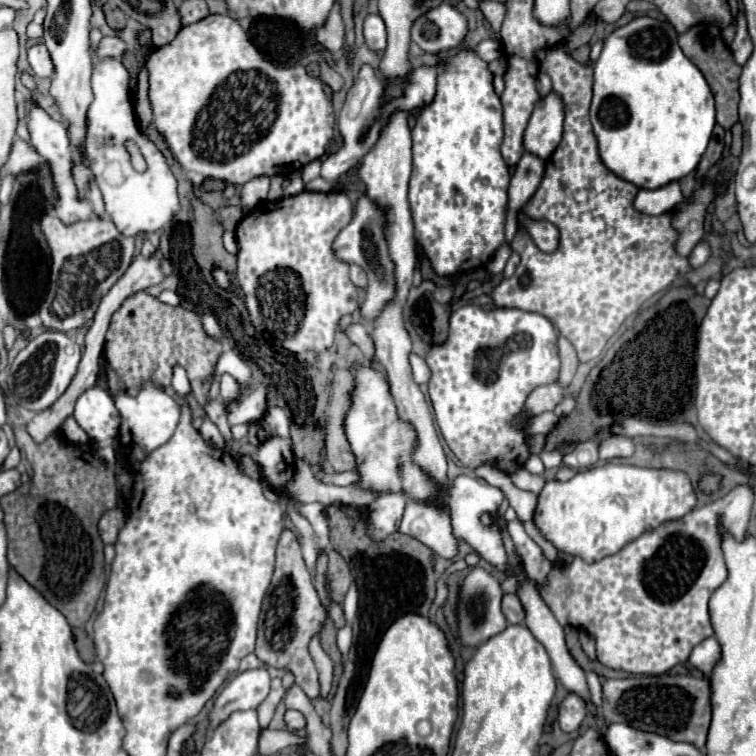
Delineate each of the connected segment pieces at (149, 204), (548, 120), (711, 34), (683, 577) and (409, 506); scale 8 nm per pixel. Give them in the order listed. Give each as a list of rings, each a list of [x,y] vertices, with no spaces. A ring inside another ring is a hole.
[[[112,57],[98,59],[92,73],[92,89],[94,101],[86,113],[88,125],[84,147],[90,159],[94,179],[102,191],[106,213],[112,217],[116,229],[124,237],[154,233],[162,229],[180,209],[180,199],[176,193],[176,177],[170,171],[160,149],[138,127],[138,119],[134,115],[134,107],[130,101],[130,75],[126,67]],[[128,139],[138,143],[146,159],[148,167],[144,173],[134,171],[134,167],[130,165],[128,151],[124,149],[124,141]]]
[[[550,91],[536,103],[530,123],[526,127],[524,133],[526,151],[546,161],[562,139],[562,123],[564,103],[554,91]]]
[[[714,21],[692,25],[688,31],[678,35],[678,45],[680,45],[682,53],[694,65],[698,65],[698,69],[702,71],[702,75],[706,77],[706,81],[708,81],[708,85],[714,93],[716,123],[722,125],[724,129],[732,129],[732,125],[738,121],[738,99],[740,99],[740,95],[738,95],[738,77],[742,73],[742,67],[734,61],[730,47],[722,41],[722,29]]]
[[[746,483],[738,485],[722,499],[716,499],[704,507],[696,507],[682,519],[666,521],[656,529],[642,533],[616,555],[604,557],[596,563],[586,563],[584,559],[574,557],[574,561],[568,565],[554,565],[546,585],[540,587],[540,593],[544,595],[544,601],[560,625],[584,629],[596,639],[598,661],[602,665],[636,675],[662,675],[674,665],[684,663],[696,643],[714,635],[708,615],[708,599],[728,575],[724,567],[724,555],[720,551],[718,521],[722,521],[724,527],[728,527],[728,531],[740,539],[748,527],[752,503],[752,487]]]
[[[408,499],[398,531],[422,541],[440,557],[452,559],[458,553],[458,539],[452,535],[448,515],[426,503],[412,503],[412,499]]]

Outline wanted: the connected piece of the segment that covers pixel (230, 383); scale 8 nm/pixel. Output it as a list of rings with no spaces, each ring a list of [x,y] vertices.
[[[222,375],[222,381],[220,381],[220,397],[224,401],[224,405],[228,405],[232,399],[236,399],[240,395],[240,389],[238,389],[238,383],[232,379],[232,375]]]

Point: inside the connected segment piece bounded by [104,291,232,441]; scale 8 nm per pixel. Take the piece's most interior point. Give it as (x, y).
(146, 338)

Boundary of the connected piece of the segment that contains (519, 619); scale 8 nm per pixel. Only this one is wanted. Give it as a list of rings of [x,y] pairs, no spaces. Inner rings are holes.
[[[514,593],[504,595],[502,613],[508,619],[508,623],[524,623],[524,607],[520,607],[520,599]]]

